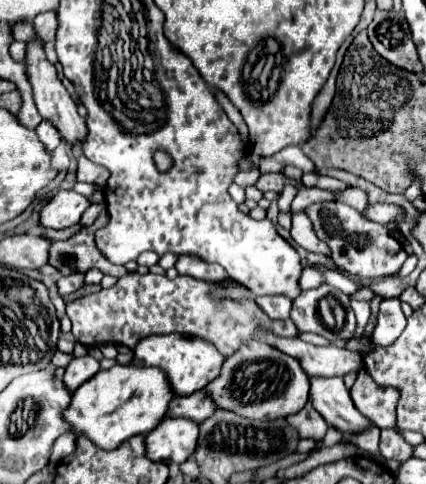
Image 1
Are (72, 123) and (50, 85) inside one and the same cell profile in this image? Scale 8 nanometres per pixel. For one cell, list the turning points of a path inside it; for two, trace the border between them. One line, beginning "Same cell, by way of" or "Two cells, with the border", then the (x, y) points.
Same cell, by way of (64, 102)

